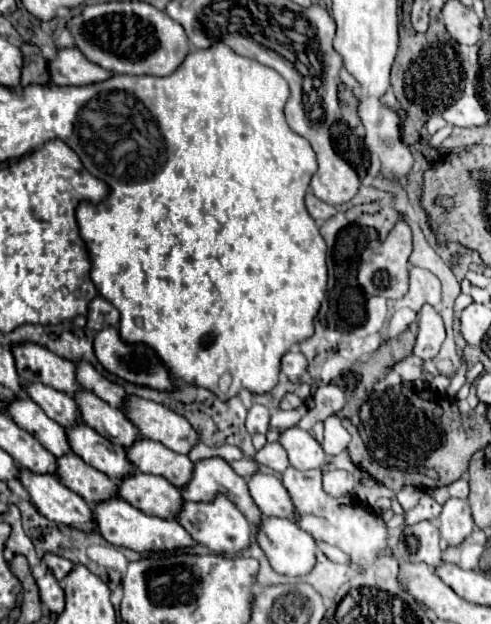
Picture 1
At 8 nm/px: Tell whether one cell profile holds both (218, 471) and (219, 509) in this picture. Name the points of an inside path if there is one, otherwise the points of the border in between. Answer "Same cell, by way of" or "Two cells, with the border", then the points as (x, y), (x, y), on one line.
Two cells, with the border (186, 500), (194, 501), (195, 503), (210, 503), (219, 495), (224, 495), (245, 515), (250, 526), (255, 531)

